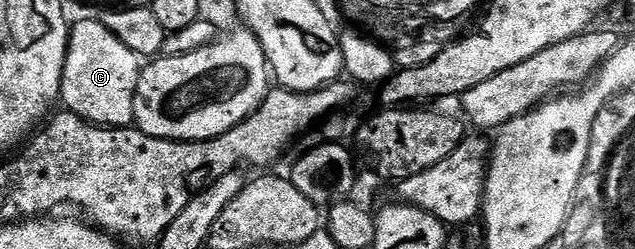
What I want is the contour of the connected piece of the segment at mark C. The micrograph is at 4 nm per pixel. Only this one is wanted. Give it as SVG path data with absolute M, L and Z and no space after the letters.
M100 18L81 19L72 24L69 33L69 48L65 54L63 77L61 78L61 98L64 110L74 111L81 119L95 123L98 127L127 127L133 123L135 113L135 89L143 70L142 60L111 29L101 23Z

